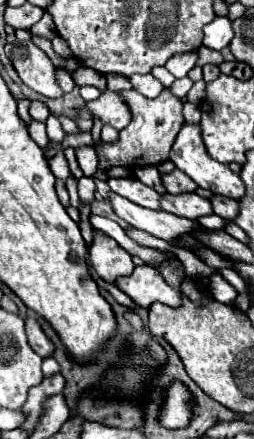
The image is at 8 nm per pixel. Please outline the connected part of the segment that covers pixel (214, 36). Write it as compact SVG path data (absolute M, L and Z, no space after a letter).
M226 16L214 18L204 26L204 46L212 50L222 50L232 40L232 22Z

